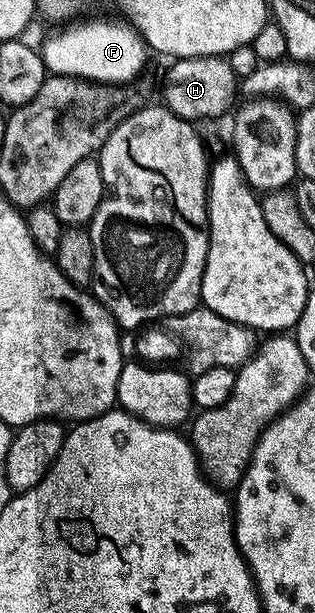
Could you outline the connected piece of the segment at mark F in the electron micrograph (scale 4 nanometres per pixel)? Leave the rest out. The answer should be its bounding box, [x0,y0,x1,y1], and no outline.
[41,22,149,84]

